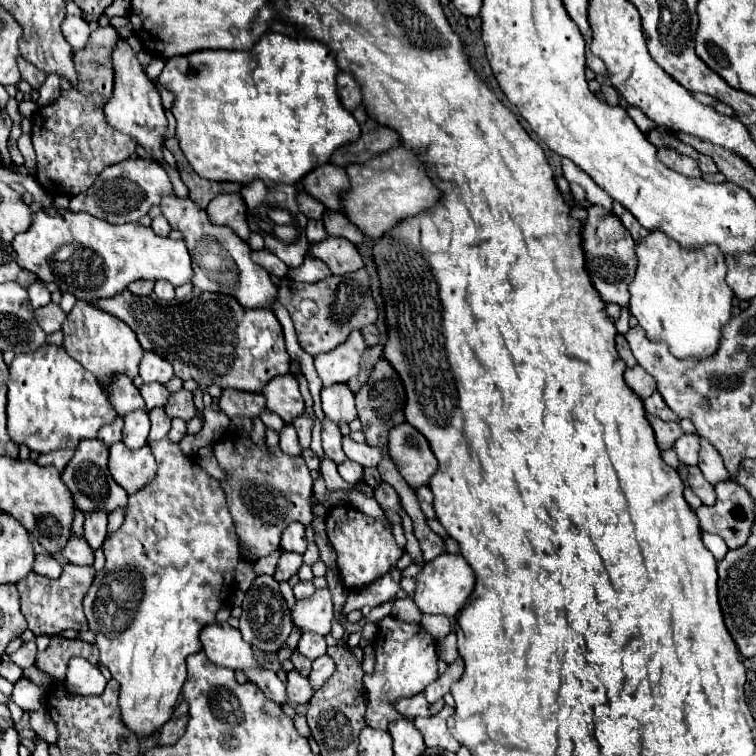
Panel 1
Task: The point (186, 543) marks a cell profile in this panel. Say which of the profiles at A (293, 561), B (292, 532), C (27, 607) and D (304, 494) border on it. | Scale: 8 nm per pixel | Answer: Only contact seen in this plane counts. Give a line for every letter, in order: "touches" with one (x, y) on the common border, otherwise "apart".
A: apart
B: apart
C: touches (82, 602)
D: touches (229, 511)

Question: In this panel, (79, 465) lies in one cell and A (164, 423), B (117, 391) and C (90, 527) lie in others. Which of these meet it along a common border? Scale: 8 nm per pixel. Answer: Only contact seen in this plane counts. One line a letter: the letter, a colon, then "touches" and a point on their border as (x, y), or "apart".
A: apart
B: apart
C: touches (97, 510)

